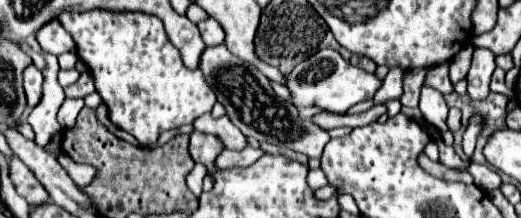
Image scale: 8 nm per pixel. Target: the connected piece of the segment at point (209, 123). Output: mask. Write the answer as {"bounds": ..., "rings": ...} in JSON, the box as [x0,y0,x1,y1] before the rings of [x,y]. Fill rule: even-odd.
{"bounds":[195,113,247,149],"rings":[[[209,113],[205,117],[199,117],[195,123],[195,129],[197,131],[203,131],[203,133],[209,133],[209,135],[215,135],[223,141],[225,147],[229,149],[245,149],[247,147],[247,137],[229,121],[229,117],[221,117],[221,119],[213,119]]]}

